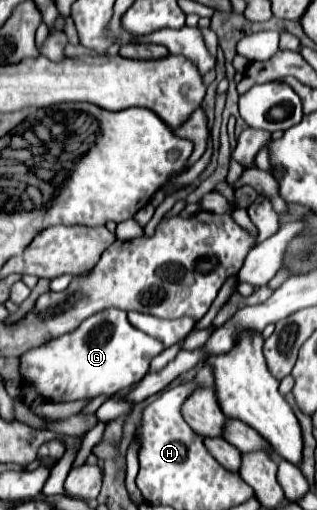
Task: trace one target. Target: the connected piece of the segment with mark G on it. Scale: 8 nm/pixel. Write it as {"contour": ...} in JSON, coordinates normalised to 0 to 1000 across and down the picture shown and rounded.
{"contour":[[[334,606],[278,622],[202,661],[69,692],[63,735],[69,751],[95,751],[132,782],[164,790],[297,782],[309,775],[360,775],[435,751],[467,731],[473,708],[517,684],[505,669],[423,645],[397,625],[397,610]]]}

